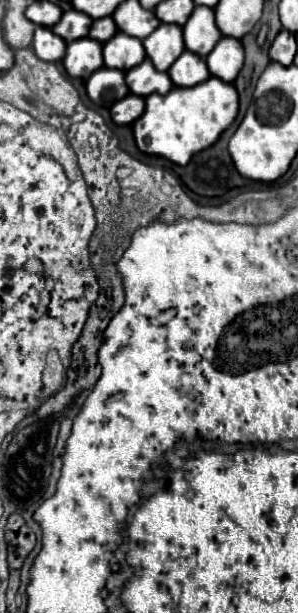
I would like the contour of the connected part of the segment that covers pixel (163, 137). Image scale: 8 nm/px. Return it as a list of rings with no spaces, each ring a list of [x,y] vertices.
[[[217,76],[189,88],[173,88],[165,96],[151,94],[145,100],[143,116],[133,122],[135,142],[145,154],[157,154],[185,166],[195,152],[211,146],[219,138],[219,134],[235,120],[237,108],[239,96],[235,84],[223,82]]]

